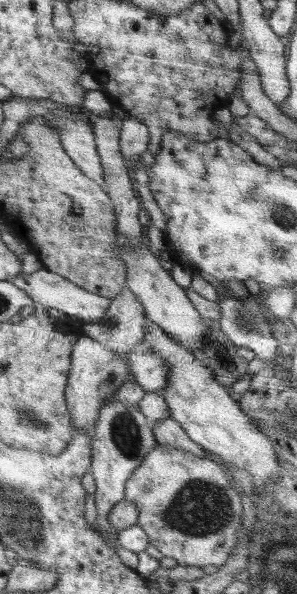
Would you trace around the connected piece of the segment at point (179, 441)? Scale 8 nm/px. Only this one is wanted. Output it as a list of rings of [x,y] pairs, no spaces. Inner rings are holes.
[[[166,418],[151,428],[158,445],[179,448],[196,456],[204,457],[205,448],[190,440],[186,432],[173,419]]]

